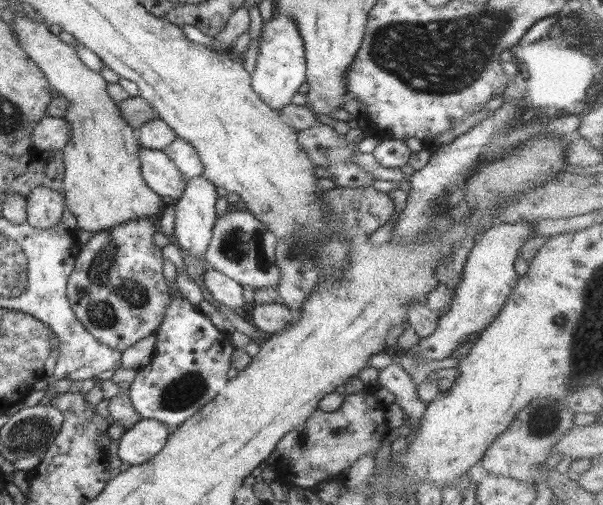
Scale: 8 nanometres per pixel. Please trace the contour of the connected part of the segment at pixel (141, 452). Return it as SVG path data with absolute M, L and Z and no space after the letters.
M140 420L121 436L118 446L120 460L131 466L149 461L164 448L171 431L159 421Z

